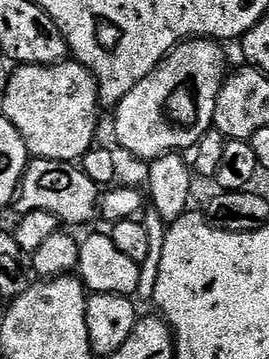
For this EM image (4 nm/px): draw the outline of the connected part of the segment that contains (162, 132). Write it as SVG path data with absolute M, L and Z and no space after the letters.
M205 38L183 40L162 59L113 109L114 136L126 152L149 162L193 149L203 134L211 131L216 98L228 75L226 52L221 43Z

